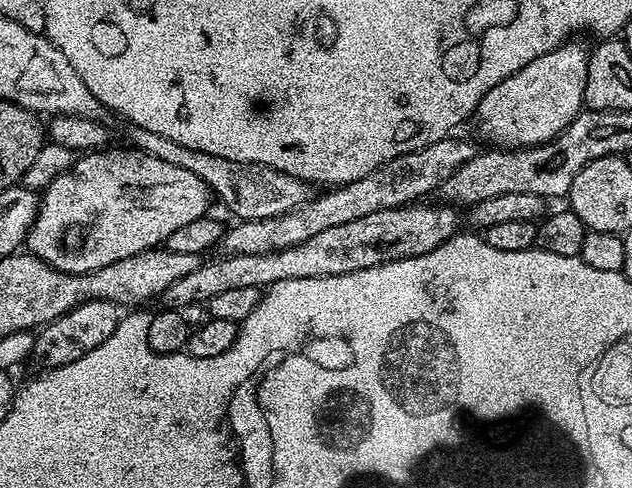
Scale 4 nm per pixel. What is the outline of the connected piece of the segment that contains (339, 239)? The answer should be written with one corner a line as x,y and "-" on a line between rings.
416,201
408,203
405,207
394,207
393,209
377,209
377,213
369,213
366,217
357,217
357,221
345,221
345,225
333,225
333,229
325,229
321,233
316,233
314,237
309,237
309,241
301,241
301,245
293,245
289,249
281,249
273,253
259,253
253,255
229,255
224,254
223,259
211,259
208,261
200,262
197,269
193,269
193,273
188,273
186,277
181,277
177,281
173,281
173,285
169,285
161,296
162,302
171,309
188,309
194,303
201,303
207,305
211,298
219,296
222,292
228,292
229,289
248,288
249,286
257,286
262,289
272,287
277,281
287,281
289,279
300,279
301,277
325,277
326,275
340,275
341,273
353,273
361,269
369,269
376,267
382,263
389,261
397,261
398,259
408,259
409,257
421,257
421,253
433,253
433,249
437,249
437,245
441,245
445,241
452,239
454,235
460,230
459,219
461,223
461,215
458,215
456,208
451,205
440,205
435,201

